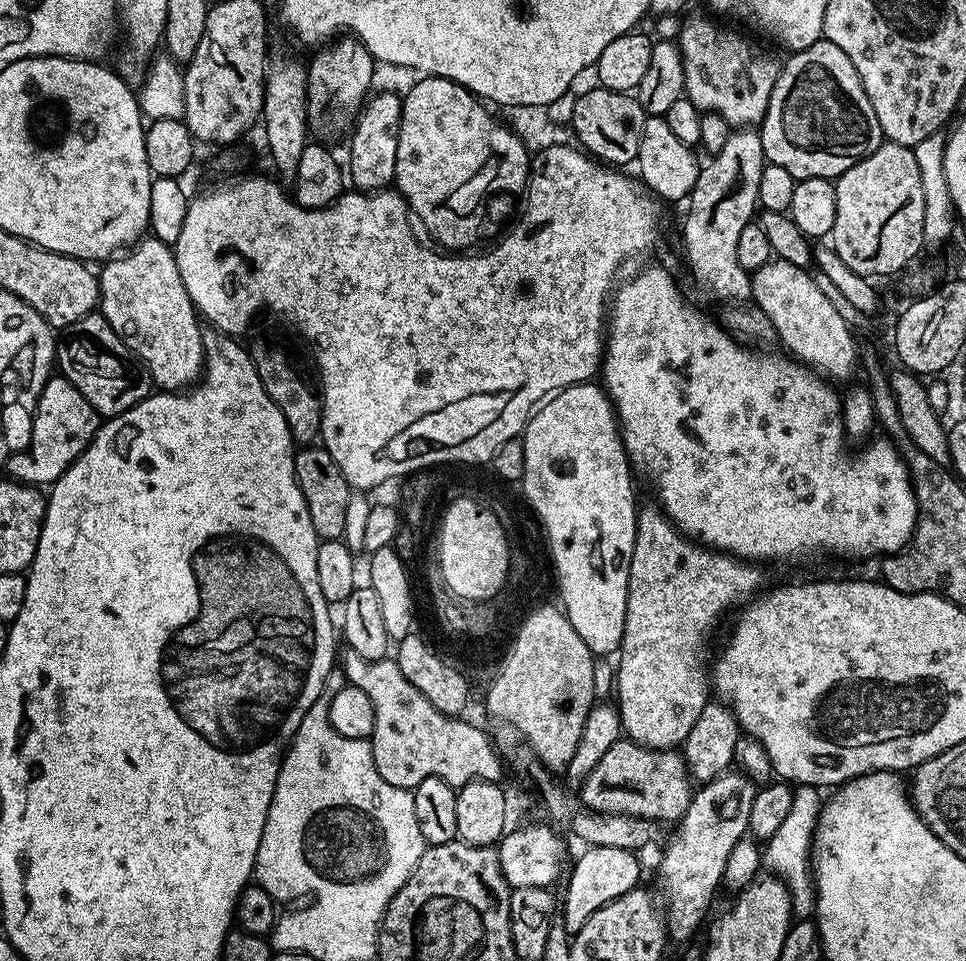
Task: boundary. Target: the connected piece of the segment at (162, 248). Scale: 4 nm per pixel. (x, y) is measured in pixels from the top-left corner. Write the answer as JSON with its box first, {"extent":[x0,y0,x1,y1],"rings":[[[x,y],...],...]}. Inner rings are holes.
{"extent":[99,238,204,390],"rings":[[[144,238],[127,254],[109,259],[101,268],[99,311],[114,334],[148,369],[153,385],[160,390],[184,390],[195,385],[204,370],[202,324],[190,294],[186,294],[182,274],[178,274],[175,251],[158,239]]]}

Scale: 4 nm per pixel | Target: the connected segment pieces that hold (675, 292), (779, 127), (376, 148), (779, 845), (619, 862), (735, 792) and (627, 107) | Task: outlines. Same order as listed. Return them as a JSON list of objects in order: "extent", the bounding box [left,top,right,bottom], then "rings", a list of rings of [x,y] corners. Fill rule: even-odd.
[{"extent":[602,268,916,562],"rings":[[[648,268],[637,280],[628,280],[622,284],[615,289],[606,312],[602,387],[612,401],[629,465],[652,483],[652,488],[660,499],[659,507],[679,532],[705,548],[749,562],[788,560],[791,556],[802,555],[803,552],[816,551],[833,552],[836,556],[849,556],[852,560],[864,560],[867,556],[892,556],[908,547],[916,525],[916,495],[912,489],[912,479],[908,476],[908,467],[900,456],[900,449],[893,441],[881,438],[873,444],[865,443],[860,456],[851,460],[844,453],[846,435],[841,416],[841,393],[836,393],[831,388],[833,385],[821,373],[787,355],[772,356],[776,354],[768,350],[751,352],[751,347],[741,343],[733,333],[725,331],[715,319],[707,320],[694,305],[688,304],[687,298],[680,293],[675,278],[664,268]]]},{"extent":[758,39,884,182],"rings":[[[819,39],[809,48],[792,52],[789,60],[783,61],[778,82],[770,94],[768,109],[758,131],[764,147],[764,158],[767,163],[782,166],[790,170],[797,182],[806,178],[835,178],[850,170],[859,160],[865,160],[884,140],[884,131],[878,126],[878,114],[870,106],[870,98],[854,70],[854,62],[838,46],[826,39]]]},{"extent":[346,92,403,192],"rings":[[[392,92],[372,94],[363,101],[350,132],[348,164],[346,160],[346,176],[353,189],[361,192],[384,190],[395,181],[403,105],[403,99]]]},{"extent":[762,784,822,918],"rings":[[[802,784],[793,791],[790,810],[782,821],[782,826],[774,830],[772,837],[762,848],[762,864],[769,868],[773,877],[790,885],[792,914],[796,918],[808,918],[815,913],[816,895],[813,873],[810,871],[810,853],[812,851],[812,834],[816,830],[816,819],[820,816],[822,795],[819,787]]]},{"extent":[562,847,640,934],"rings":[[[585,847],[585,851],[576,860],[572,873],[568,876],[568,889],[562,898],[562,915],[564,918],[564,929],[569,934],[575,934],[586,926],[590,914],[597,912],[602,906],[614,902],[622,894],[637,887],[640,880],[640,864],[636,861],[637,853],[626,849]]]},{"extent":[660,770,757,941],"rings":[[[736,770],[716,776],[695,789],[692,801],[675,825],[676,833],[669,838],[660,860],[660,892],[666,905],[669,941],[690,939],[699,930],[700,923],[701,928],[705,923],[704,915],[712,904],[712,895],[724,879],[726,858],[730,858],[730,850],[734,850],[736,843],[745,839],[748,832],[750,806],[754,806],[757,791],[757,785]]]},{"extent":[570,86,645,166],"rings":[[[593,86],[589,92],[580,92],[574,102],[570,128],[576,131],[585,153],[608,166],[624,166],[639,161],[645,114],[635,95],[615,92],[609,88]]]}]

